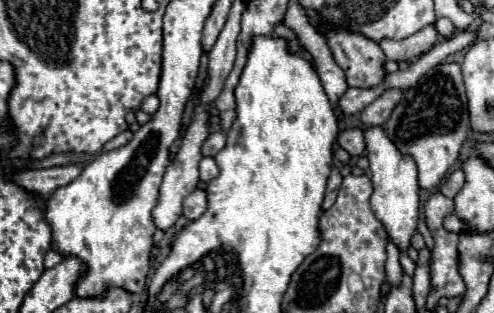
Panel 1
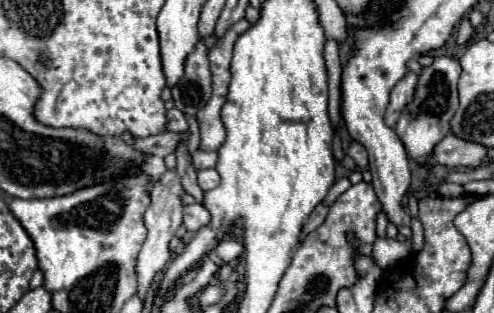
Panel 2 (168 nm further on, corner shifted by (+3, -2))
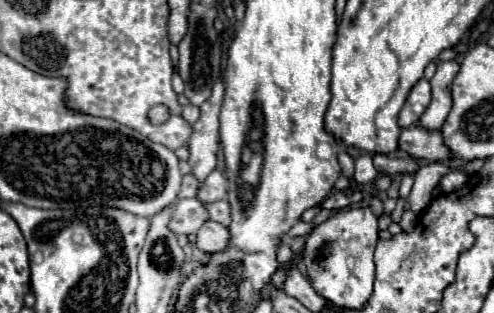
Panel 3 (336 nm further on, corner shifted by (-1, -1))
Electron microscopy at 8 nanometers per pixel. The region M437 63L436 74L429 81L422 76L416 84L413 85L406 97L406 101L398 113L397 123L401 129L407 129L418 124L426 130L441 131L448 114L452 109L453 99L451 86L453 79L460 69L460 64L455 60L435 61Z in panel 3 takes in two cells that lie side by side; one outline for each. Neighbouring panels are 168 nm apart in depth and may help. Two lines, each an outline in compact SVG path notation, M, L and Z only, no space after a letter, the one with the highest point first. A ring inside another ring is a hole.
M436 60L435 62L438 66L436 74L429 80L431 100L428 108L420 115L417 124L426 130L441 131L452 109L451 86L460 69L460 64L455 60Z
M422 76L413 85L406 97L406 101L398 113L397 123L401 129L407 129L417 124L420 115L424 113L431 100L430 82Z

